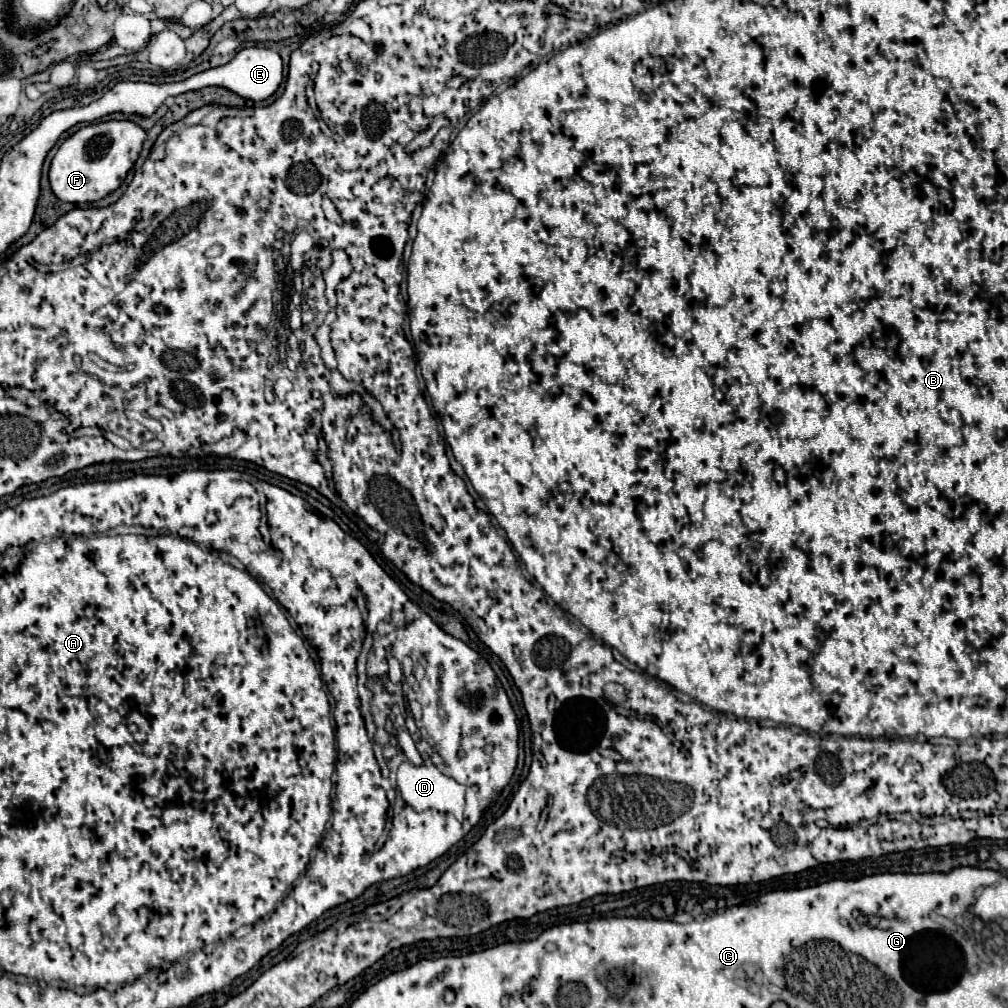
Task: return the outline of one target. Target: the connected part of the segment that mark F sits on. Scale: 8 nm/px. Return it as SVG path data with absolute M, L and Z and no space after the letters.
M109 119L81 127L63 141L51 161L49 183L61 201L93 203L115 191L135 165L145 141L145 129L127 119Z

